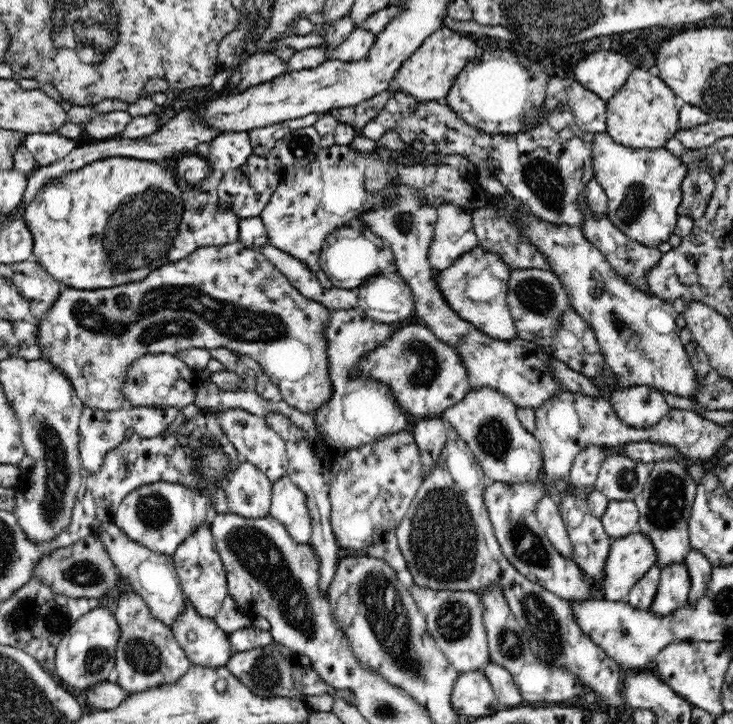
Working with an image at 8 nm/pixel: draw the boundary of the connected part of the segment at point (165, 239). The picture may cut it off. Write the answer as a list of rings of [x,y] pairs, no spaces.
[[[136,158],[95,160],[78,170],[50,179],[27,204],[23,214],[34,240],[33,259],[66,286],[82,290],[144,280],[155,268],[169,263],[167,252],[178,235],[185,209],[182,193],[173,170],[164,163]]]

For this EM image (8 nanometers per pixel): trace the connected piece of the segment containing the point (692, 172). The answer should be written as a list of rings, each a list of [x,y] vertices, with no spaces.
[[[686,149],[678,159],[686,165],[686,174],[680,182],[682,200],[678,204],[676,215],[695,221],[704,216],[714,192],[715,182],[710,169],[708,170],[705,153],[699,149]]]

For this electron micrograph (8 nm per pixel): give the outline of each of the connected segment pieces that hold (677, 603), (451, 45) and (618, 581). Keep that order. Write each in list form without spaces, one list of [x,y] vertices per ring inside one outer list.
[[[683,563],[668,566],[664,568],[664,570],[661,570],[658,590],[656,590],[654,602],[650,604],[650,608],[646,611],[654,615],[668,616],[679,608],[684,607],[686,603],[686,596],[688,596],[690,592],[690,575],[686,574],[686,572],[686,566]]]
[[[440,26],[438,30],[426,36],[420,44],[420,48],[414,51],[402,62],[398,68],[394,83],[398,88],[404,88],[411,97],[421,102],[445,101],[450,88],[454,85],[456,77],[464,70],[464,67],[476,57],[476,43],[469,37],[462,36],[460,32]]]
[[[639,532],[638,534],[625,536],[624,538],[613,539],[608,551],[608,559],[603,569],[602,578],[594,581],[595,592],[600,598],[612,602],[625,601],[628,592],[636,584],[636,581],[640,580],[652,566],[655,566],[657,557],[654,545],[650,543],[648,537],[640,535]]]

